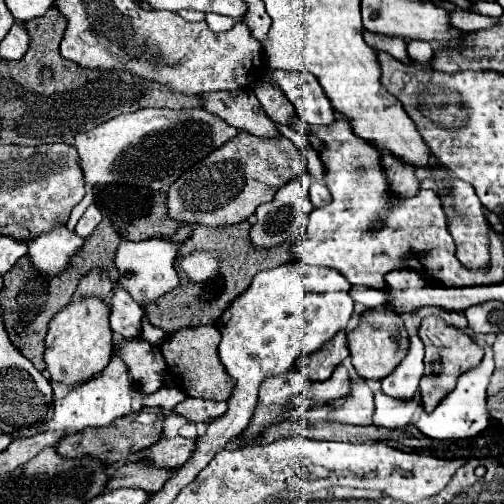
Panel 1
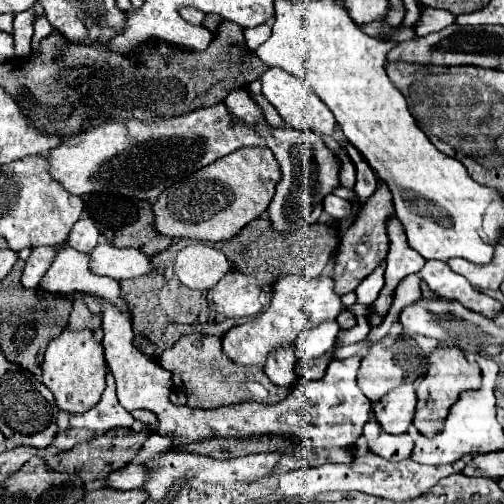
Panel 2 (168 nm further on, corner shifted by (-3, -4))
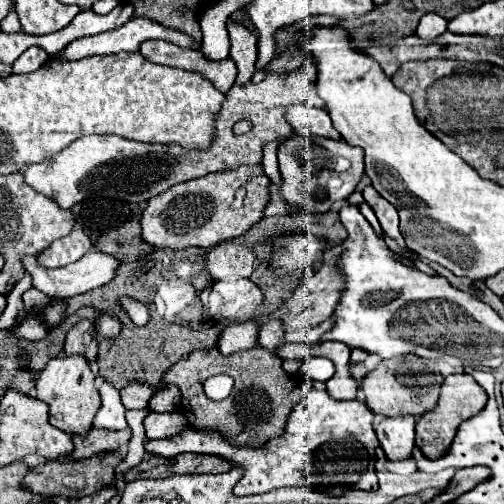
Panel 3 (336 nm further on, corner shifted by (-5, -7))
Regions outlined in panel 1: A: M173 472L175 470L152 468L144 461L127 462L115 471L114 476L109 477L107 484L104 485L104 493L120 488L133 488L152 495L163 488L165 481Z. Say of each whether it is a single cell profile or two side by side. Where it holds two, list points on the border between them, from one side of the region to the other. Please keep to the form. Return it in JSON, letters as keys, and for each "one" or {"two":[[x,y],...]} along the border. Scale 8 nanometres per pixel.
{"A":"one"}

